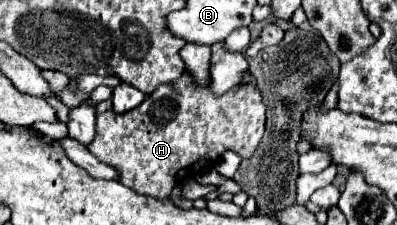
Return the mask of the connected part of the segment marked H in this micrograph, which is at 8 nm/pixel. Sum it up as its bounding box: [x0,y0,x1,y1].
[89,73,265,199]

